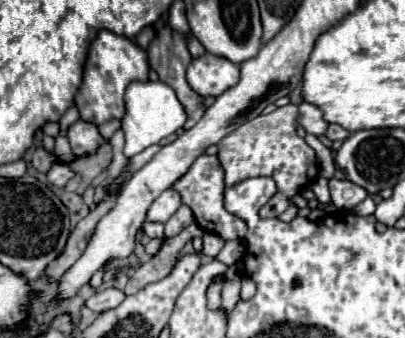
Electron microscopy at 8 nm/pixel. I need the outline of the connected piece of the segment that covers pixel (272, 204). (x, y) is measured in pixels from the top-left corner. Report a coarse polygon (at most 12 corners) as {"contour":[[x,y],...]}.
{"contour":[[298,107],[244,123],[218,143],[228,187],[274,179],[262,219],[318,177]]}

